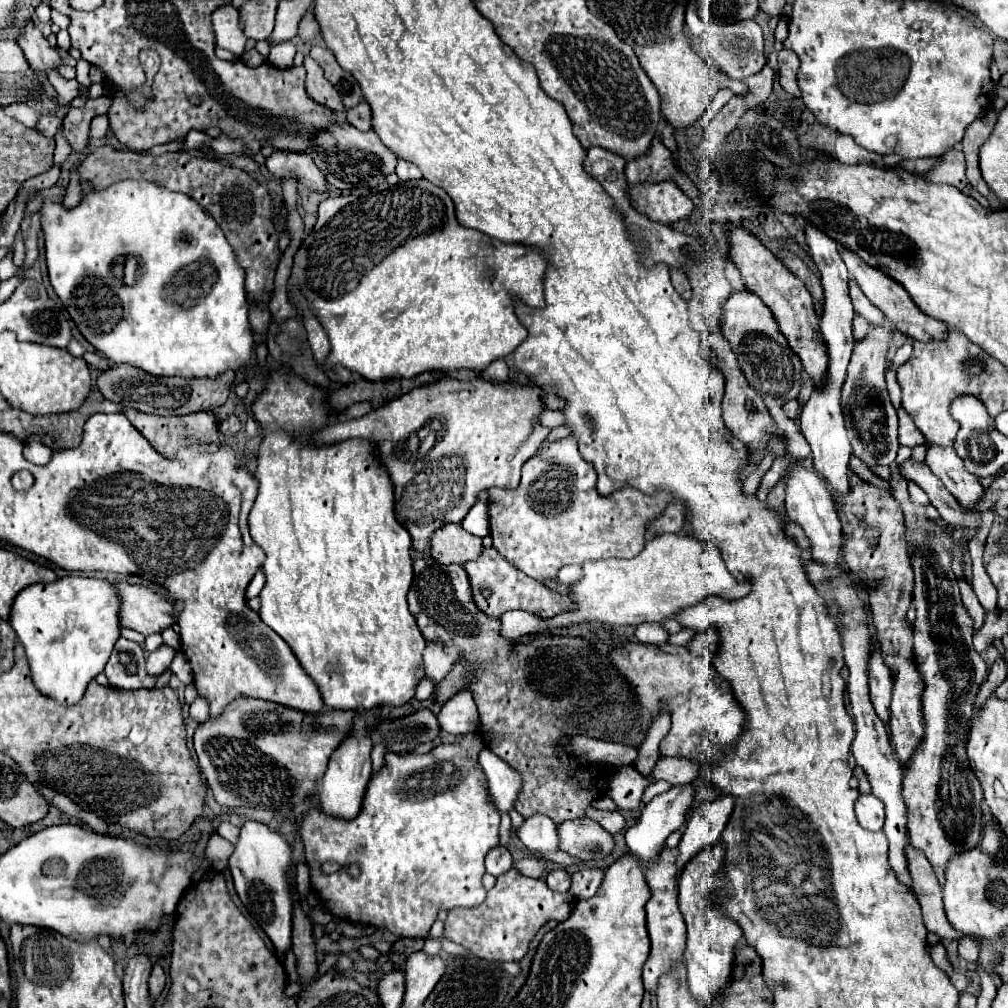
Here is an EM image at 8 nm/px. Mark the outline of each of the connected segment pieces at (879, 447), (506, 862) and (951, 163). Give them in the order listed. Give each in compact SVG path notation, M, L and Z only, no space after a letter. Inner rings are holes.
M871 325L867 339L857 341L851 363L847 367L847 377L843 383L841 407L847 423L847 435L853 447L855 457L859 457L867 467L873 465L891 465L895 461L899 443L897 443L897 413L891 405L887 387L885 387L885 371L887 371L887 351L889 339L893 331L881 325Z
M505 847L491 849L491 853L489 853L487 859L485 859L485 867L487 867L487 873L491 873L491 875L495 875L495 877L507 873L507 871L513 867L511 853L509 853Z
M955 145L951 151L947 151L947 153L941 157L939 167L937 167L935 171L931 171L931 173L927 175L927 179L929 179L929 181L935 181L935 183L951 183L951 185L955 185L959 191L963 191L963 193L967 193L967 195L979 199L983 207L989 207L989 201L987 201L983 195L979 195L979 193L973 189L973 185L967 181L967 177L965 177L965 159L963 159L963 151L961 151L959 145Z

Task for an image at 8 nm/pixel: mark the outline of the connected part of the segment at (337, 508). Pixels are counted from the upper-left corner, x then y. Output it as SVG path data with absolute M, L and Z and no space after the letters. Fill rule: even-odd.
M273 373L271 381L267 383L267 389L259 395L259 399L253 403L253 413L255 419L263 423L265 435L257 453L257 471L255 477L259 479L259 495L257 501L249 513L249 529L253 541L265 551L265 563L263 563L263 573L265 573L265 587L259 593L261 599L261 611L259 617L265 625L269 625L295 653L297 661L305 669L305 673L315 681L319 687L321 699L327 709L341 709L341 711L369 711L373 707L383 707L383 705L405 705L413 695L415 687L425 677L423 669L423 649L425 649L425 639L421 637L421 631L415 623L415 617L407 609L407 591L413 581L413 561L411 561L411 535L407 533L405 527L399 525L393 513L393 485L389 481L387 471L373 461L373 445L363 439L349 439L343 443L327 445L327 447L313 447L303 441L297 441L293 437L287 437L287 431L305 433L305 431L315 431L319 429L327 415L329 407L325 403L327 393L319 387L311 387L305 381L281 373Z

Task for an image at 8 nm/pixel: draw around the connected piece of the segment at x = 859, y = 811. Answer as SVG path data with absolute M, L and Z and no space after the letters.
M863 793L855 801L855 815L861 827L869 831L881 831L885 823L885 809L881 805L881 799L873 797L873 793Z

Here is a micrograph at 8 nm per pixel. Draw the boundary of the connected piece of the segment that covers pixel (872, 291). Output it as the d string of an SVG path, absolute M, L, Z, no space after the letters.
M841 249L841 257L849 269L849 275L859 283L861 291L865 293L865 297L881 309L881 313L885 313L885 319L889 319L897 331L901 331L903 335L911 337L911 339L917 339L917 341L945 341L945 337L949 337L949 327L925 313L921 313L917 309L917 305L909 299L909 293L903 289L903 285L899 285L895 279L887 277L883 271L875 269L875 267L869 267L867 263L863 263L855 253L851 253L849 249Z

